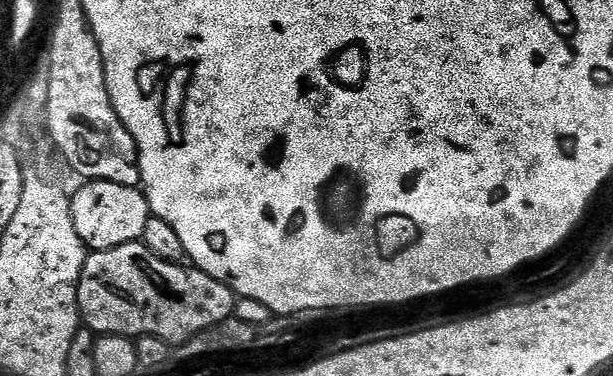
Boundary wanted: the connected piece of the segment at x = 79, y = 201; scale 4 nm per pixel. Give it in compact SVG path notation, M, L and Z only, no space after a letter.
M86 181L78 192L73 192L70 201L72 225L76 225L76 233L80 233L80 241L84 241L90 251L107 251L120 245L139 242L144 233L144 225L152 217L150 203L138 187L116 185L112 181Z

